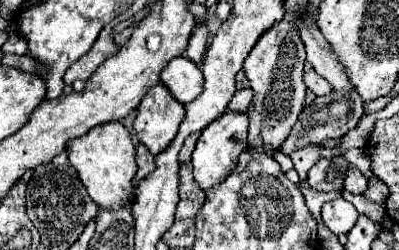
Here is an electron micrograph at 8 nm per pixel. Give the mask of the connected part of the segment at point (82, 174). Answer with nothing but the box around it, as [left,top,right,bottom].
[67,122,137,208]

